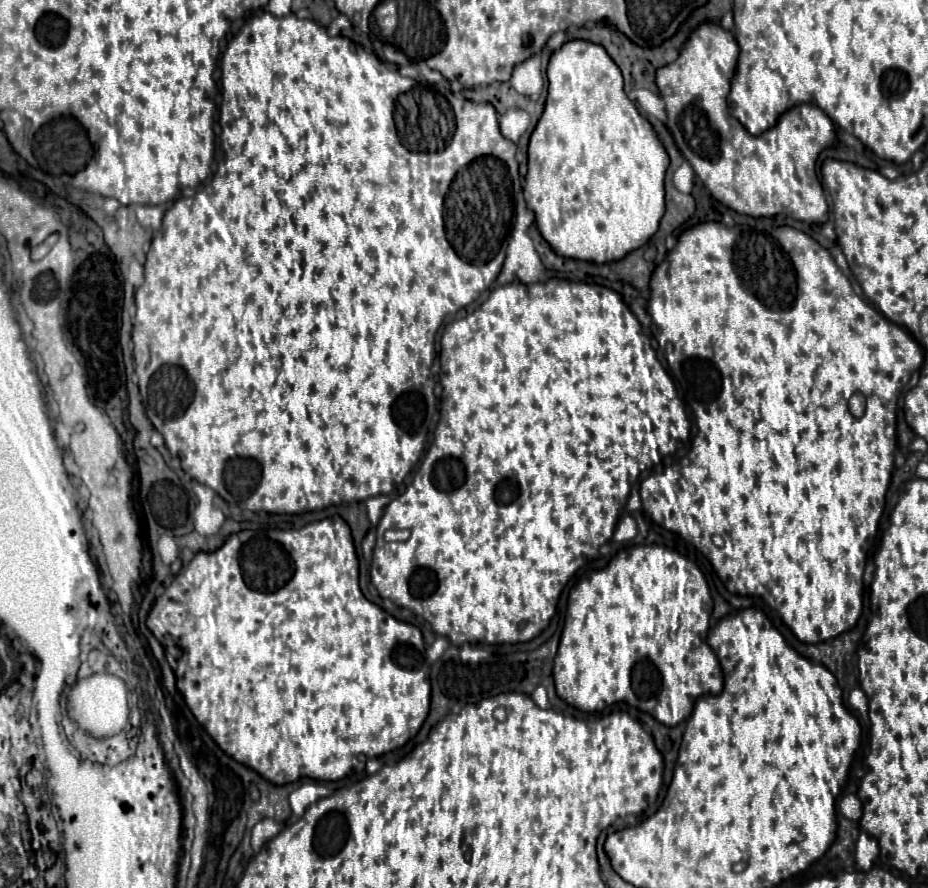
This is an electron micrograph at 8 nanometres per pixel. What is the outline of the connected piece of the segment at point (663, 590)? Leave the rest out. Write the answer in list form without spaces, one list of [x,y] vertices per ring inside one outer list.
[[[631,546],[621,550],[611,564],[583,578],[569,596],[565,628],[557,650],[553,678],[557,696],[581,712],[601,712],[605,704],[627,702],[651,714],[665,726],[687,720],[701,696],[723,690],[723,672],[707,644],[709,586],[703,572],[681,554],[663,546]]]

